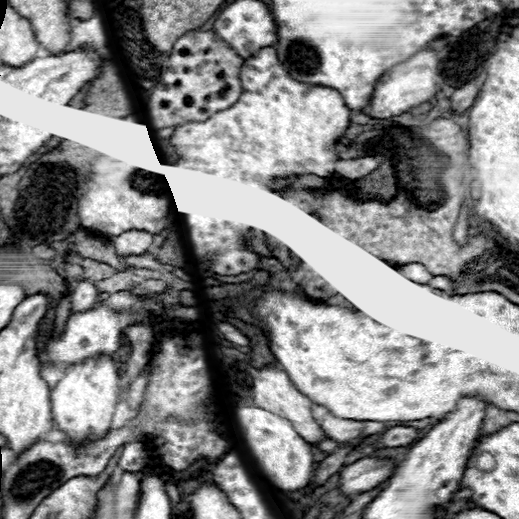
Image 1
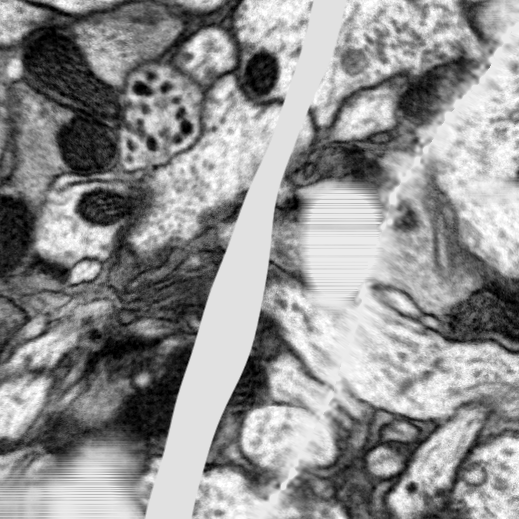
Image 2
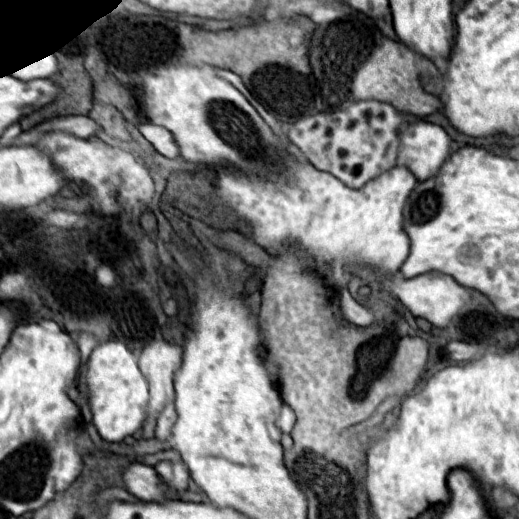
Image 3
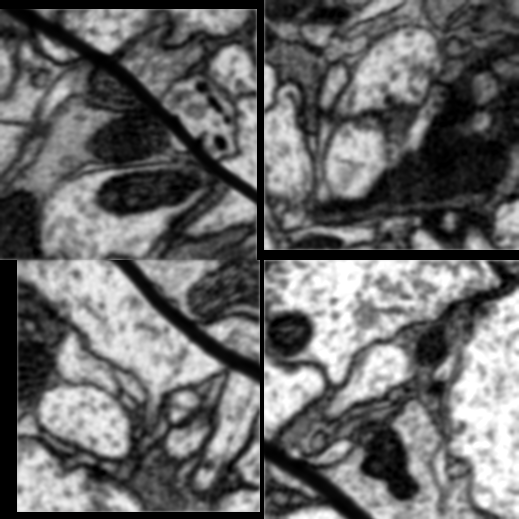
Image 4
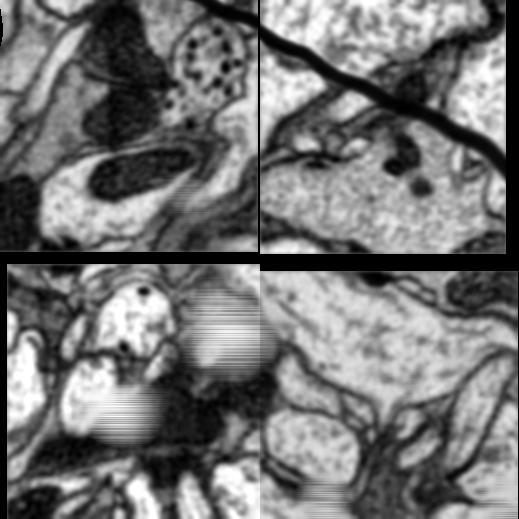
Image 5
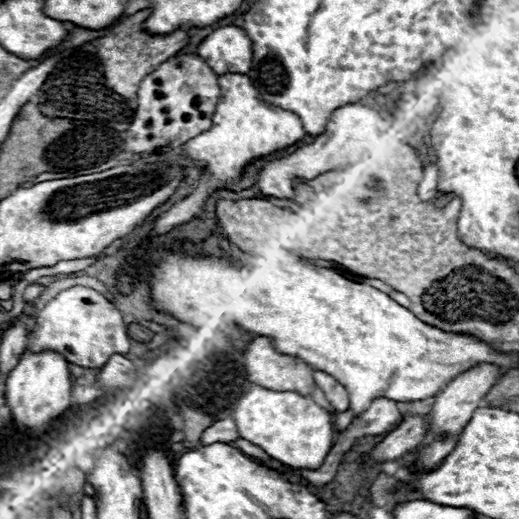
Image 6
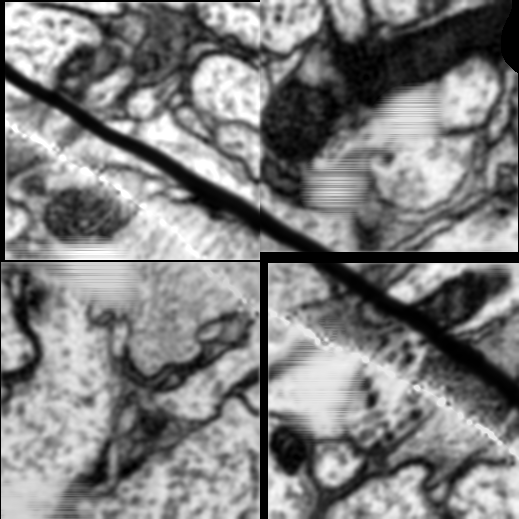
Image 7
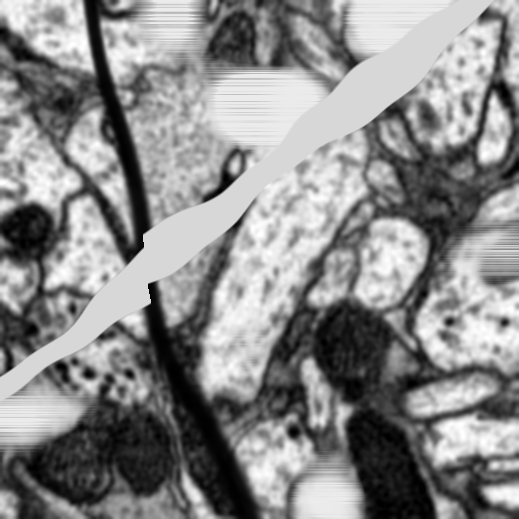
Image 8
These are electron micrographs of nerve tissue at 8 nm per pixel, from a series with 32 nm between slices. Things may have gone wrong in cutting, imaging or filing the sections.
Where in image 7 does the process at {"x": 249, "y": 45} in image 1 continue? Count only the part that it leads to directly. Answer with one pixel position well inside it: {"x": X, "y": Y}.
{"x": 332, "y": 463}

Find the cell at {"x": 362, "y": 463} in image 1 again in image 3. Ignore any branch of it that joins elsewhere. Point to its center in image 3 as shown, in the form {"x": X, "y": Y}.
{"x": 144, "y": 483}

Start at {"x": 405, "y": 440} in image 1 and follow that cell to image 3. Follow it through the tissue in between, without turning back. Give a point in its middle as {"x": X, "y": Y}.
{"x": 175, "y": 474}

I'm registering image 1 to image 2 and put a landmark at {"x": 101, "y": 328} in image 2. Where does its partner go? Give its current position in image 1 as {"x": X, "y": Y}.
{"x": 160, "y": 308}

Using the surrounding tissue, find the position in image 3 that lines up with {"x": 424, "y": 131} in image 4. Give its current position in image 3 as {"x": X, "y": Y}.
{"x": 76, "y": 226}

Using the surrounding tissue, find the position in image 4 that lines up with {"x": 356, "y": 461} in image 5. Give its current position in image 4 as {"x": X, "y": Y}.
{"x": 126, "y": 433}

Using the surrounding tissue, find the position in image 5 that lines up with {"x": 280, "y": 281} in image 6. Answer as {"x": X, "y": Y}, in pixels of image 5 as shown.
{"x": 306, "y": 287}

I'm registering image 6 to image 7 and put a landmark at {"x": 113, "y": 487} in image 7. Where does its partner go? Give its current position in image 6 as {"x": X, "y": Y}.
{"x": 443, "y": 52}

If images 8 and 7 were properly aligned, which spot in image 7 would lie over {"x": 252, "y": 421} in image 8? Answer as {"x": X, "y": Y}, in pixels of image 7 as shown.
{"x": 379, "y": 205}

